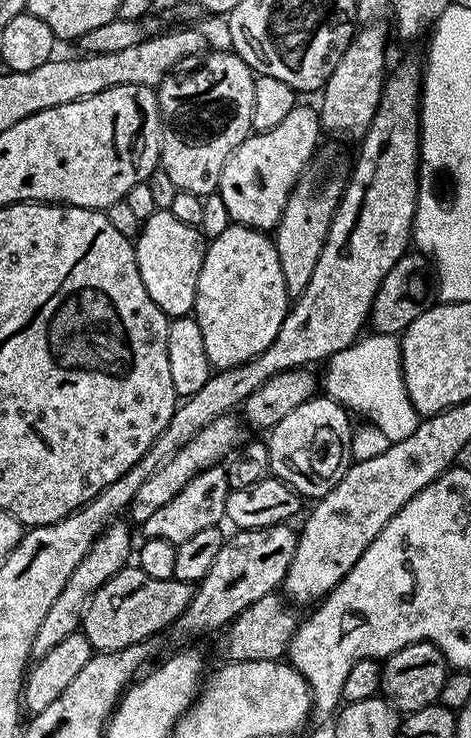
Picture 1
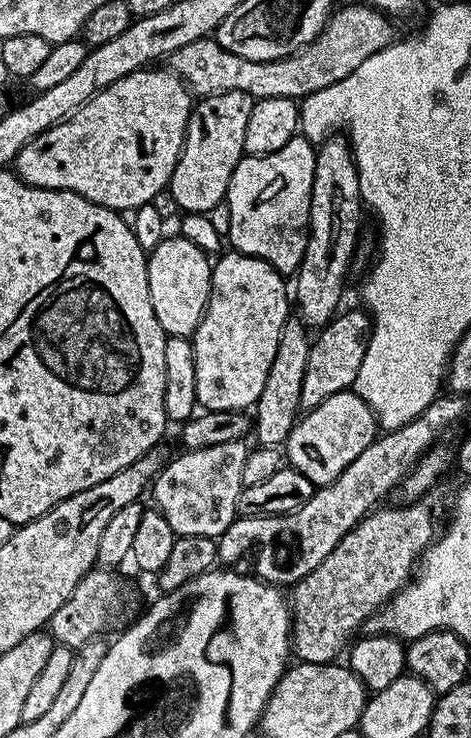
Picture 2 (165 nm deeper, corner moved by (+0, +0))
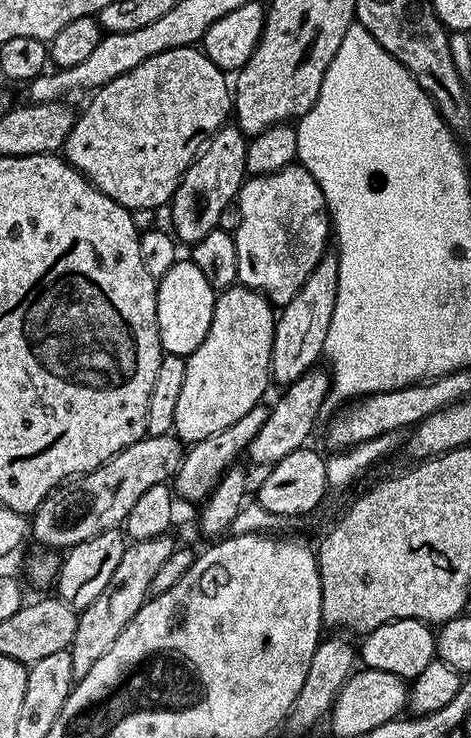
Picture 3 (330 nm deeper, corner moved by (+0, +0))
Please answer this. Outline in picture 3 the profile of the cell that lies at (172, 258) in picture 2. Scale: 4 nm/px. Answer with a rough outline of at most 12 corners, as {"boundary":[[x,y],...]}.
{"boundary":[[191,258],[156,286],[161,349],[187,357],[210,330],[217,289]]}

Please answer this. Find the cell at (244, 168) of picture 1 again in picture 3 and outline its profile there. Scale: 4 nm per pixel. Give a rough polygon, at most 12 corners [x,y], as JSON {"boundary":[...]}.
{"boundary":[[299,163],[245,179],[238,281],[283,306],[329,251]]}

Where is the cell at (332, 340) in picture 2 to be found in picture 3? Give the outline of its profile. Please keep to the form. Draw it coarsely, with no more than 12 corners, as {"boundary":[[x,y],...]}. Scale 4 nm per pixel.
{"boundary":[[329,373],[287,385],[246,449],[277,464],[309,443]]}

